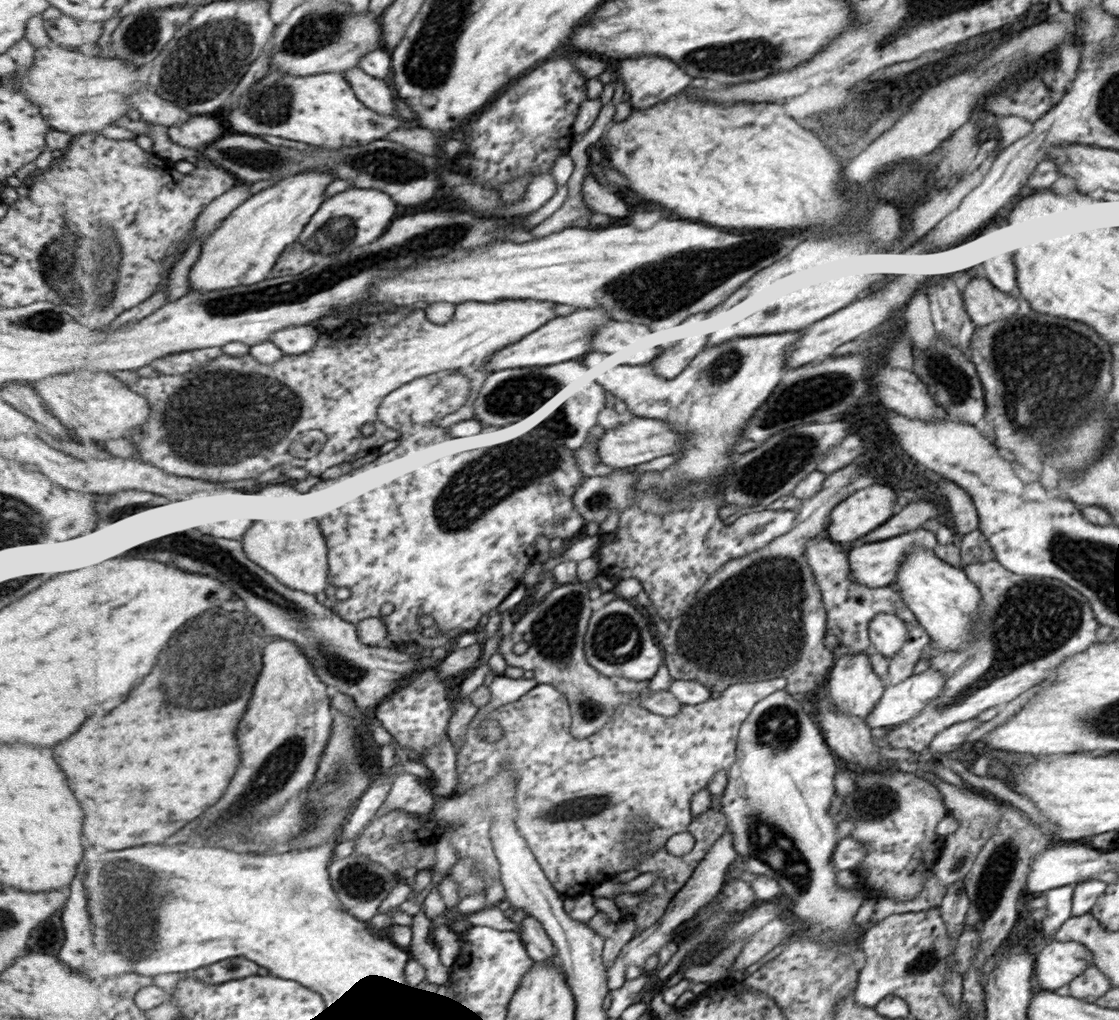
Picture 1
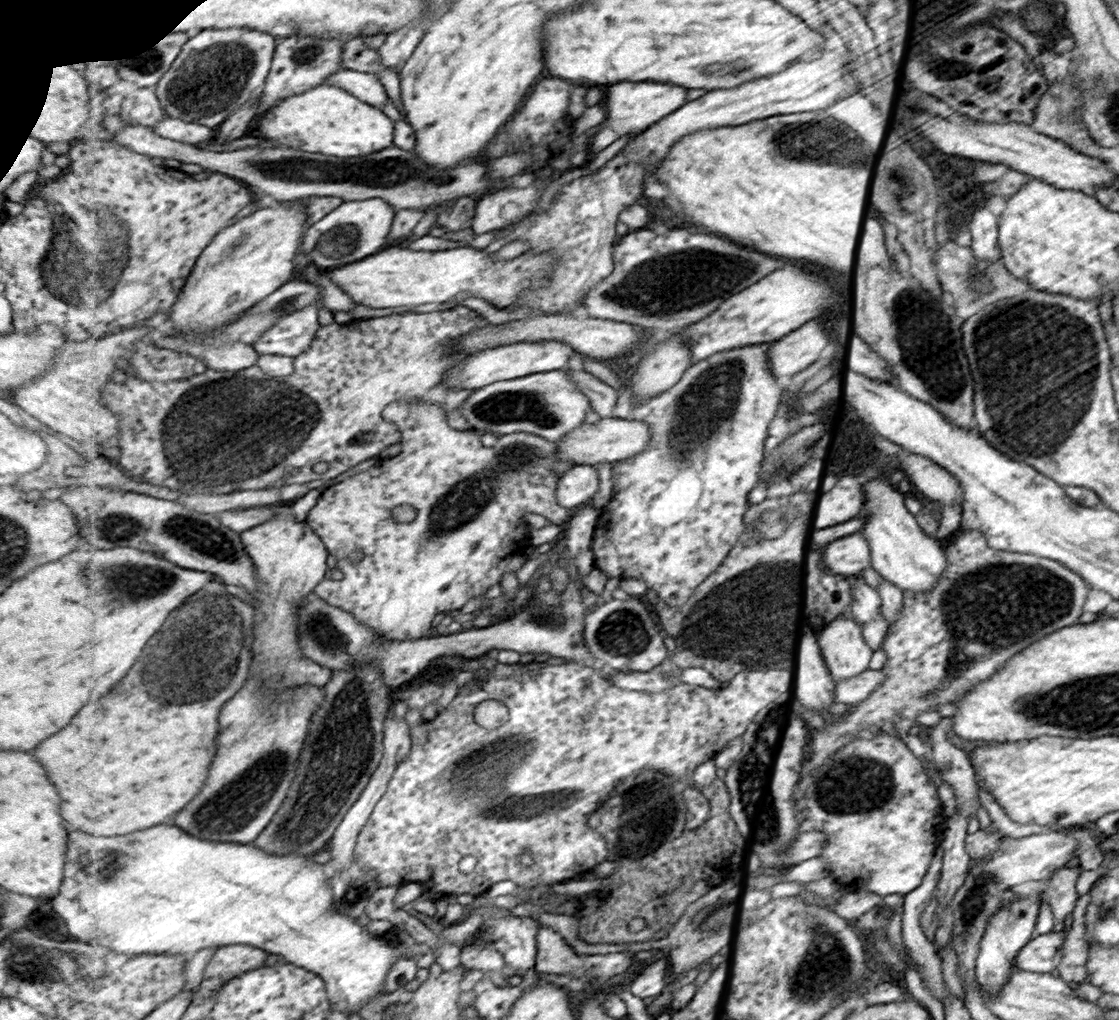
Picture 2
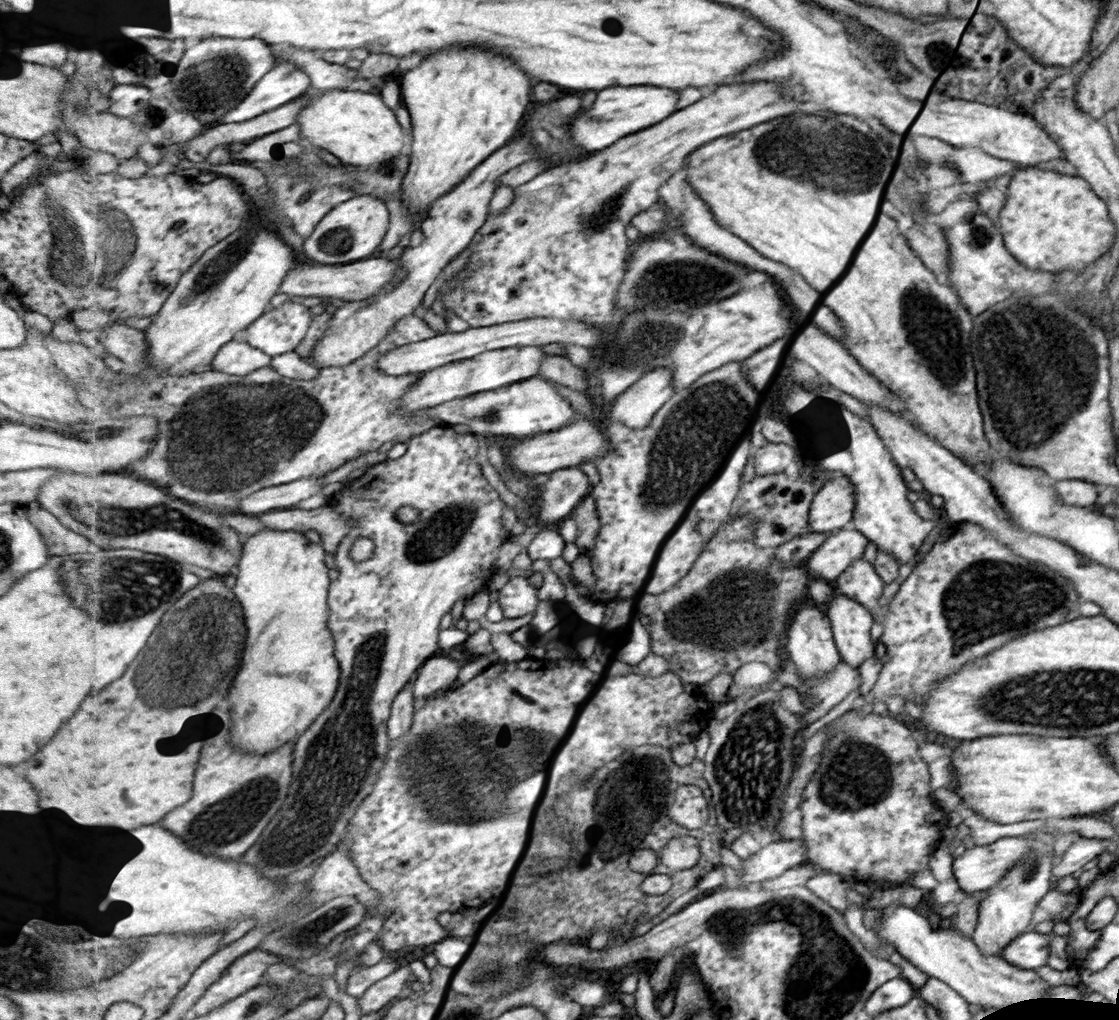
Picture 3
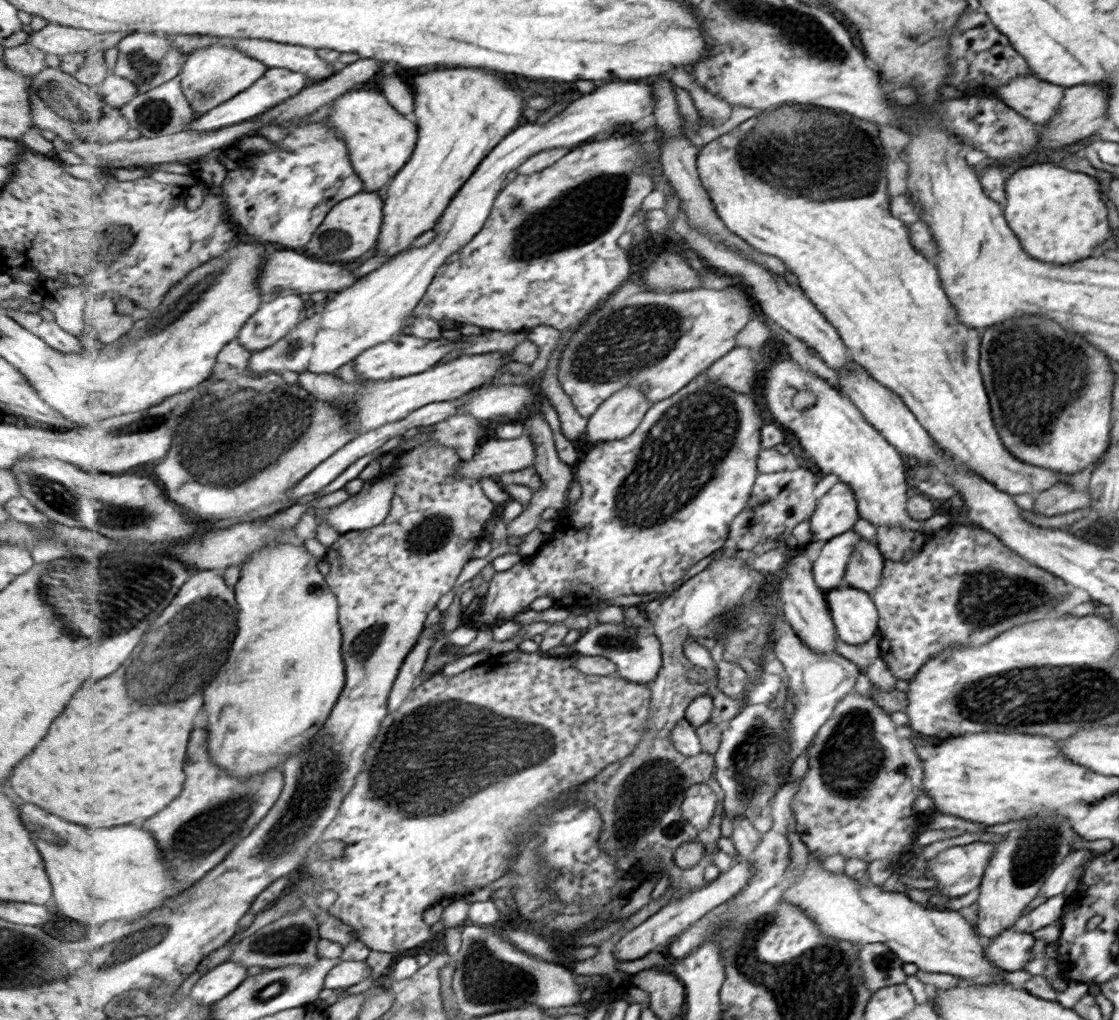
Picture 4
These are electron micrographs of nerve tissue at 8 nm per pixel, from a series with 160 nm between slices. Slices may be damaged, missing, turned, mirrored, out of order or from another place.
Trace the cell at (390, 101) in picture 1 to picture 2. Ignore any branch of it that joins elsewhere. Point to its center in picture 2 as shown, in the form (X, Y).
(368, 87)

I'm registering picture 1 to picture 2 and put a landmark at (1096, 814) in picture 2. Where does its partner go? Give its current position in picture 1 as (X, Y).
(1103, 824)

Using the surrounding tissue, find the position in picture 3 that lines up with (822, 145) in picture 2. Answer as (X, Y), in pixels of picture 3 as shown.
(821, 148)

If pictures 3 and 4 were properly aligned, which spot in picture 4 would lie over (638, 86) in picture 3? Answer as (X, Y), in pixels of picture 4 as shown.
(632, 83)

